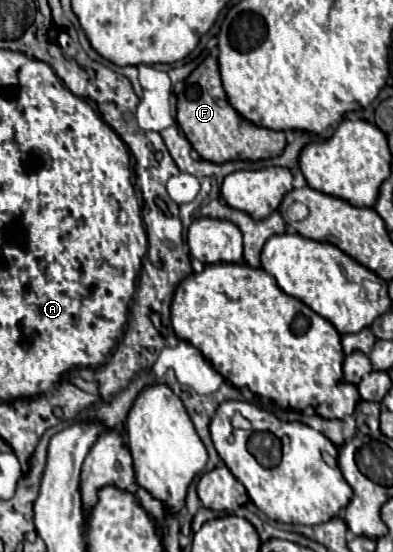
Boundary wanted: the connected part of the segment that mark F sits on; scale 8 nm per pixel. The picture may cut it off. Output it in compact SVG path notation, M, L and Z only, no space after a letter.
M205 58L185 80L185 92L177 96L177 122L191 142L191 146L199 152L201 158L209 162L227 162L227 160L261 160L271 158L283 152L285 148L285 132L269 130L247 122L227 100L227 94L221 84L219 62L217 58Z

